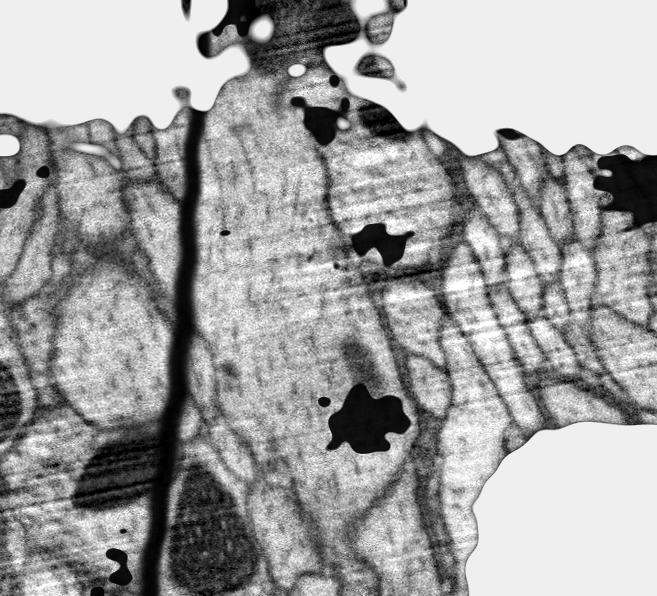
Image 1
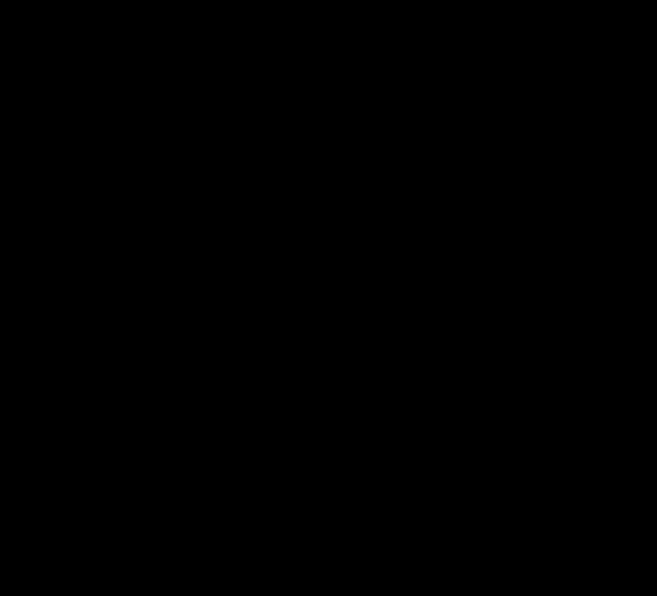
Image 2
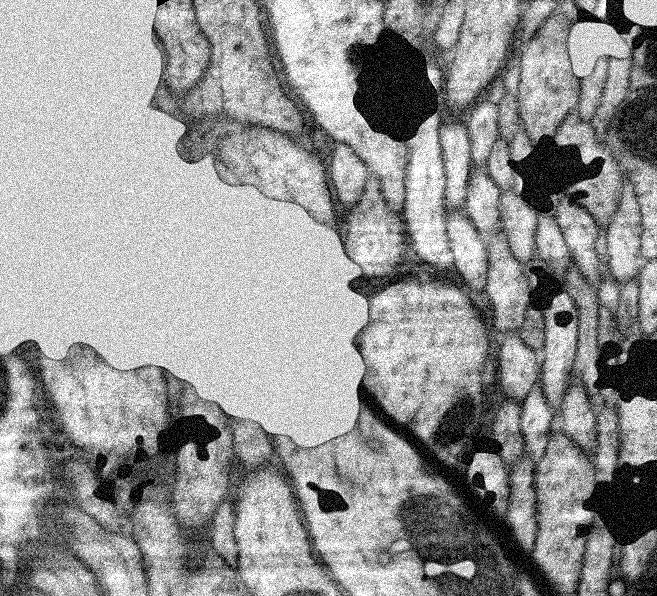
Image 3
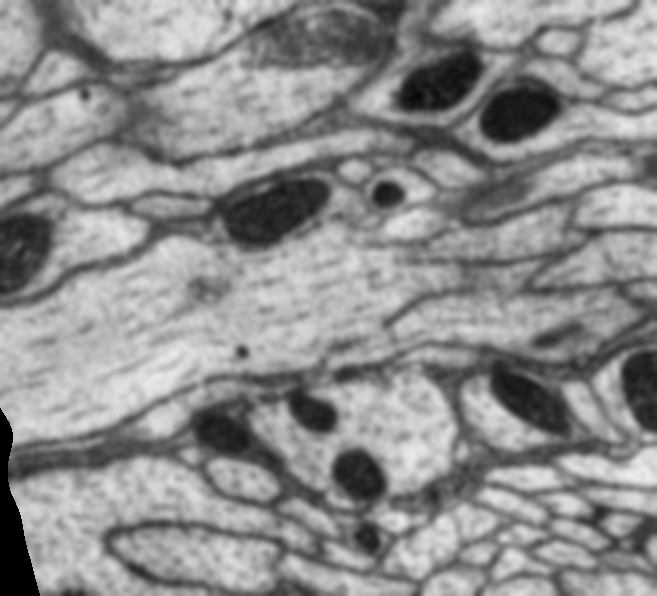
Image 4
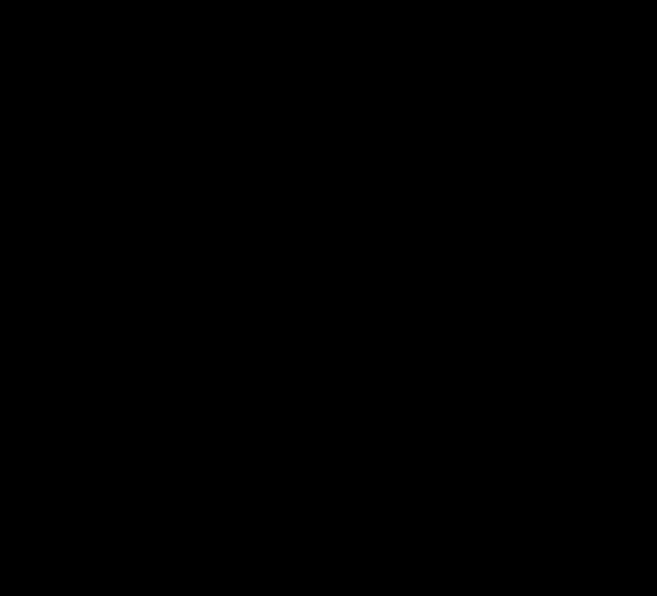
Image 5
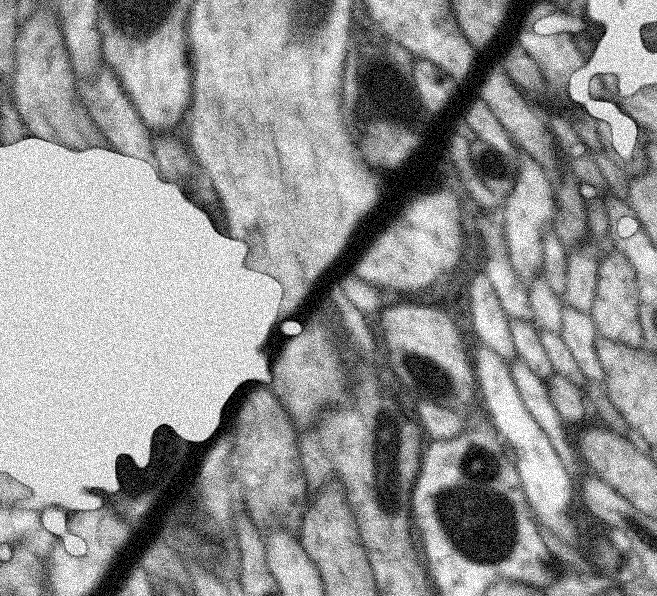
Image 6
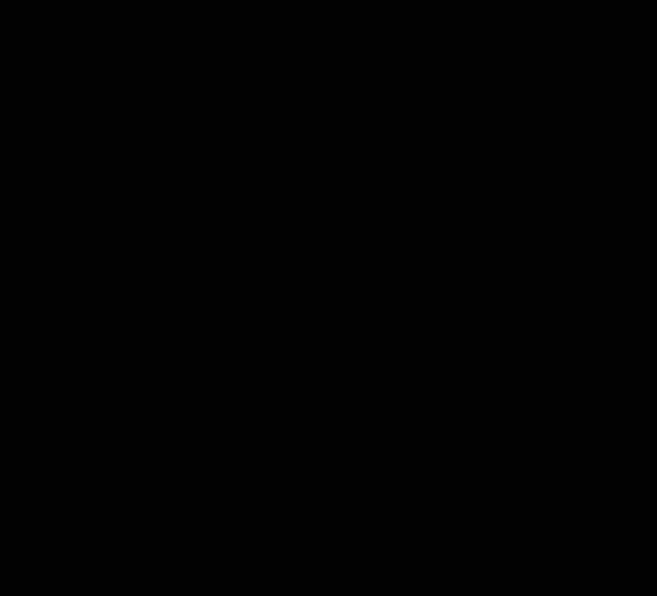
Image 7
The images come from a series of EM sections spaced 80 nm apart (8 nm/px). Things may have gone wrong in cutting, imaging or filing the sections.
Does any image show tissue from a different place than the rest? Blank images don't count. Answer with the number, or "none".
none

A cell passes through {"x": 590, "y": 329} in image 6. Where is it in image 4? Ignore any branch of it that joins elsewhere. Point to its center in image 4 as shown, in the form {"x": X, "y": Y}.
{"x": 561, "y": 553}

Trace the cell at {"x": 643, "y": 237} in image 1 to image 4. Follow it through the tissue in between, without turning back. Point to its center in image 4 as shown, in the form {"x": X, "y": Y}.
{"x": 519, "y": 594}

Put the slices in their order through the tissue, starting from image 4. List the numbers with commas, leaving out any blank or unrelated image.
4, 6, 3, 1

